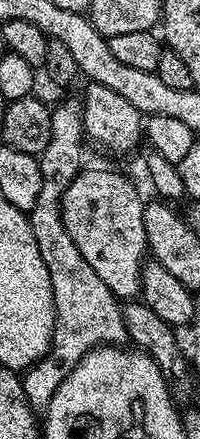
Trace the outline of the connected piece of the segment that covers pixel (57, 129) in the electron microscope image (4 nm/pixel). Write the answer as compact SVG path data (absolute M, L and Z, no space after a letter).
M78 103L59 104L51 108L51 129L49 130L49 146L38 157L41 178L41 192L36 204L29 211L33 238L37 238L37 250L41 250L41 262L45 262L45 270L51 275L53 286L53 306L55 321L53 322L53 338L46 354L32 368L22 373L23 389L32 409L46 409L53 394L61 382L89 354L100 346L119 346L128 339L123 321L123 309L120 301L101 282L101 277L93 271L93 266L81 258L81 250L69 238L69 230L65 230L65 222L59 207L63 201L65 190L73 178L85 167L83 161L83 110Z

